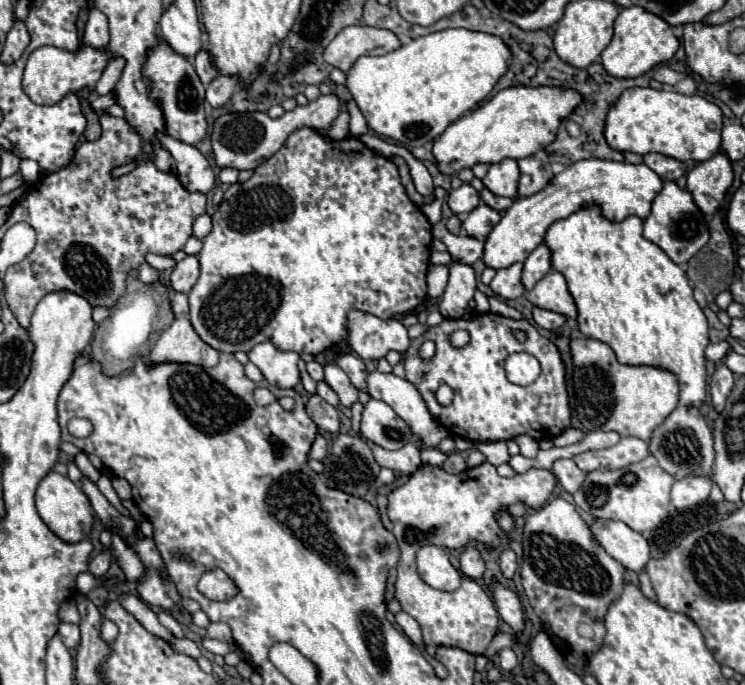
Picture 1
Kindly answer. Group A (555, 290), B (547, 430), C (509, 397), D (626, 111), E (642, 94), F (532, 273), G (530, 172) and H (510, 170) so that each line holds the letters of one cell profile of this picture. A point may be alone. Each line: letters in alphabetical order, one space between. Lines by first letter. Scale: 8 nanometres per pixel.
A
B C
D E
F
G
H

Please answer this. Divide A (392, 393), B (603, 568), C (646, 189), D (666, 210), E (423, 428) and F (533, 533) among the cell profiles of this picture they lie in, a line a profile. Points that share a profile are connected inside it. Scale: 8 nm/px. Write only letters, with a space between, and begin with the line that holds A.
A E
B F
C
D

